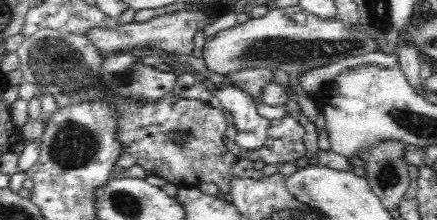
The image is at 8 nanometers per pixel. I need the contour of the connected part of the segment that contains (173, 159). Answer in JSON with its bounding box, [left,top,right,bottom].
[124,92,264,195]

